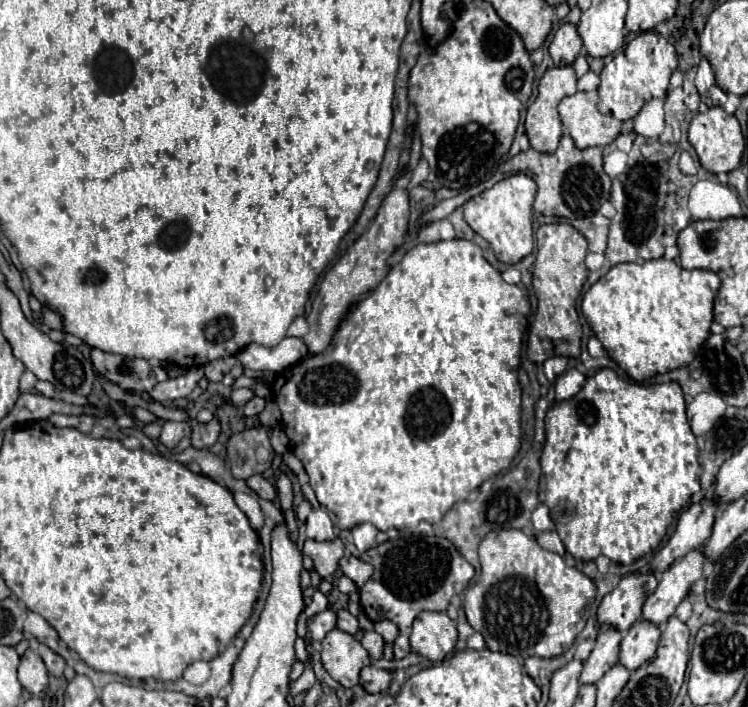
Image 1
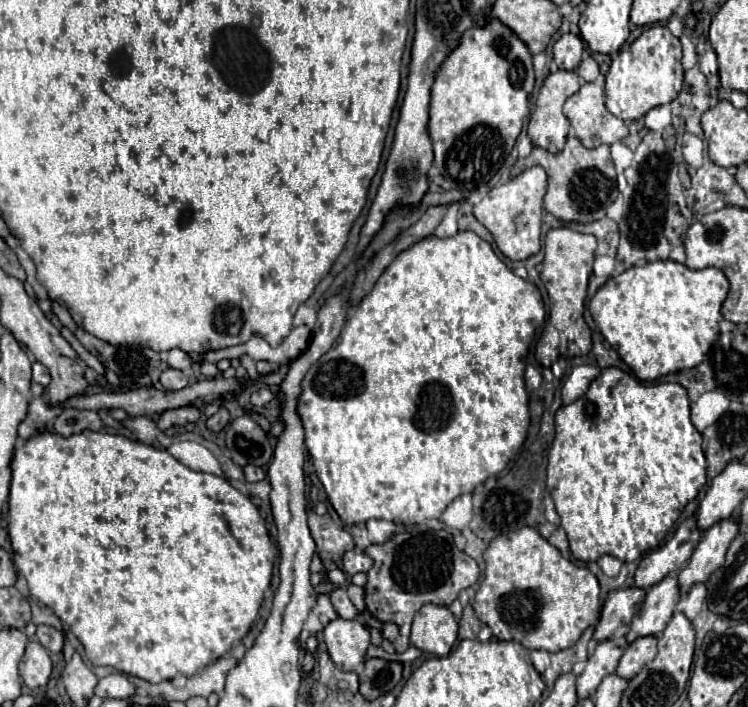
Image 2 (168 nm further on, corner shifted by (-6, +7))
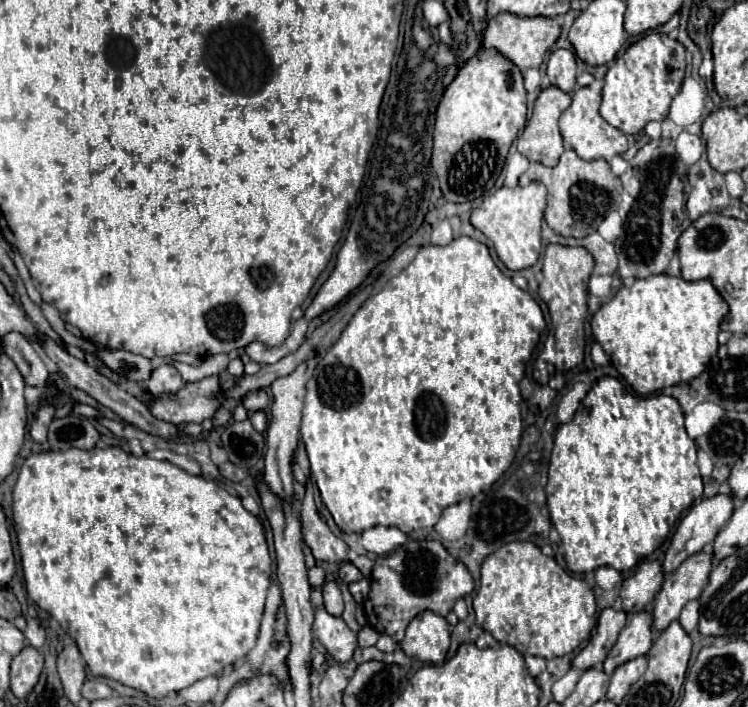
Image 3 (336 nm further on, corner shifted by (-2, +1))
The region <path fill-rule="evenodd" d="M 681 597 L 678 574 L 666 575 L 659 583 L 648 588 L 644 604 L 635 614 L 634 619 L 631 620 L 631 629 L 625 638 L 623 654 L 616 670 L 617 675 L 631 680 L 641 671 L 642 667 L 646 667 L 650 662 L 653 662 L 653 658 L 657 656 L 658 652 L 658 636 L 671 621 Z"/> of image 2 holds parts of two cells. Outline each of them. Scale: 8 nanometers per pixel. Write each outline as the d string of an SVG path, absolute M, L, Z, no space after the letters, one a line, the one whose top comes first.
M678 574L666 575L659 583L648 588L644 604L631 620L631 629L625 643L649 634L660 636L676 612L681 597Z
M649 634L634 638L623 645L623 654L616 670L617 675L631 680L642 667L646 667L658 652L658 636Z

